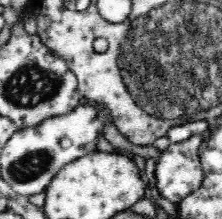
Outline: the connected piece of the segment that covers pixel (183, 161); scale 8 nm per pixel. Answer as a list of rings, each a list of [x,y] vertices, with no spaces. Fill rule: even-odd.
[[[192,136],[186,141],[170,144],[158,157],[155,167],[157,189],[159,193],[170,202],[180,203],[184,196],[190,195],[200,187],[203,179],[203,167],[199,160],[199,147],[201,136]]]

